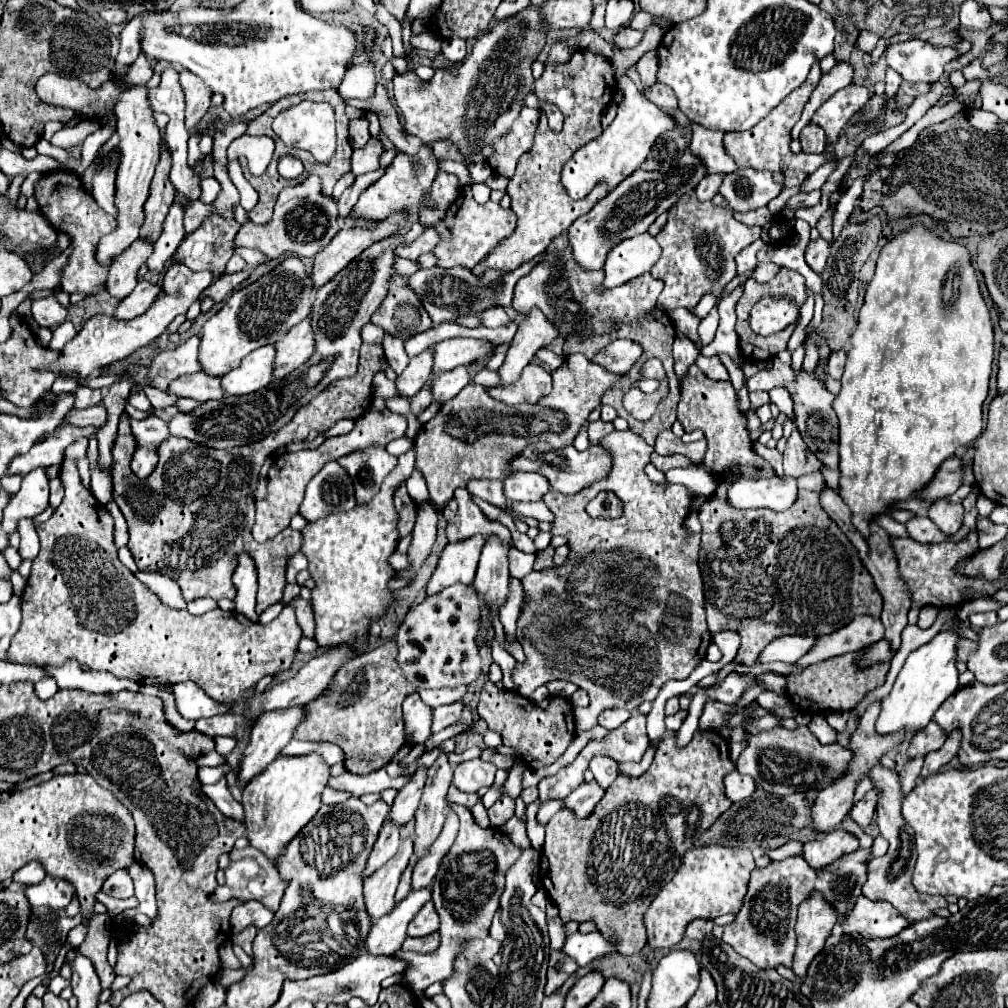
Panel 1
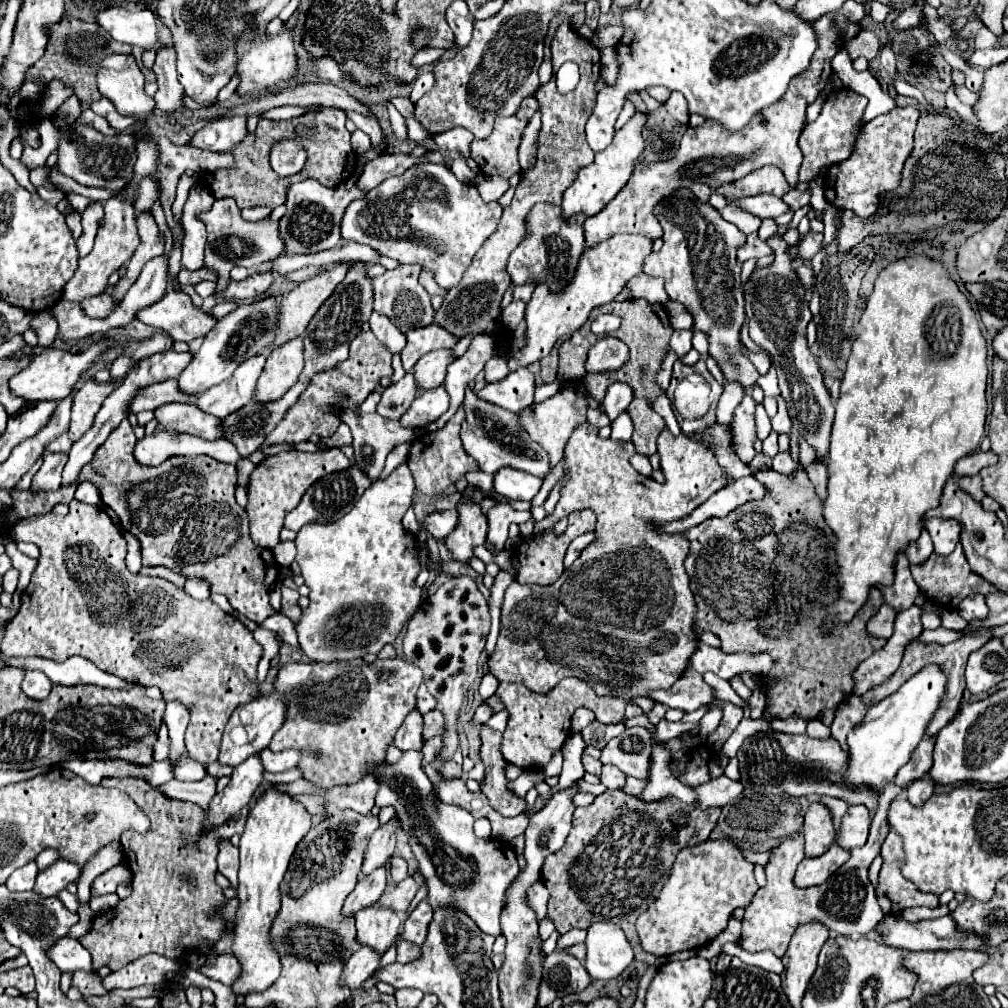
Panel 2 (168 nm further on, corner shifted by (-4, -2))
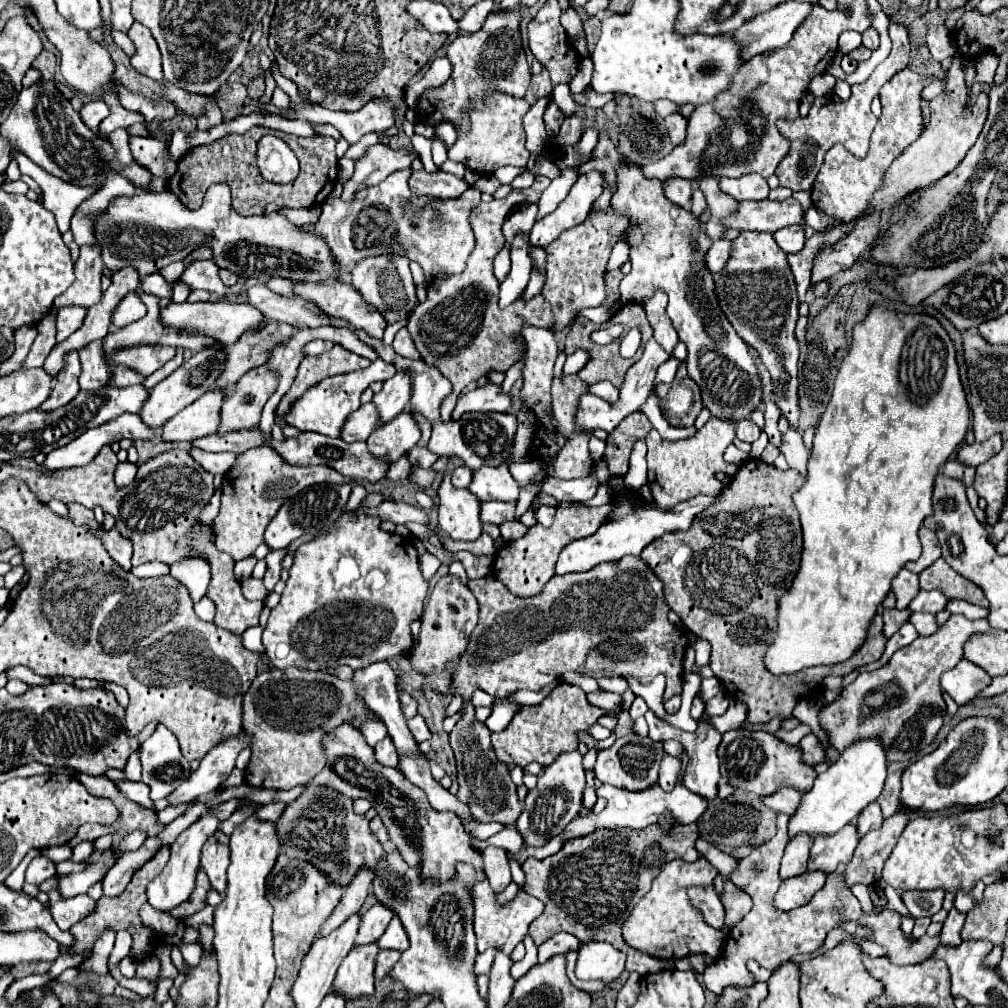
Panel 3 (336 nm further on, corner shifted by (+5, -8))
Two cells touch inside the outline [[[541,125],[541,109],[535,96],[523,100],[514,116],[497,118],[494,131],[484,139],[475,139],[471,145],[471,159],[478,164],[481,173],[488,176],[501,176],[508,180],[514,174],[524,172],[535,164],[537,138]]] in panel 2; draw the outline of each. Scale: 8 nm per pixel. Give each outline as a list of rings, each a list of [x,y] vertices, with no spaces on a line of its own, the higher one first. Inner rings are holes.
[[[535,96],[523,100],[519,111],[514,116],[497,118],[494,131],[484,139],[475,139],[471,145],[471,159],[478,164],[481,173],[488,176],[501,176],[508,180],[514,174],[521,173],[519,164],[519,147],[522,135],[528,123],[539,109],[539,102]]]
[[[541,109],[534,113],[530,123],[527,124],[526,129],[522,135],[519,147],[519,164],[521,172],[527,168],[531,168],[535,164],[537,153],[537,138],[541,125]]]

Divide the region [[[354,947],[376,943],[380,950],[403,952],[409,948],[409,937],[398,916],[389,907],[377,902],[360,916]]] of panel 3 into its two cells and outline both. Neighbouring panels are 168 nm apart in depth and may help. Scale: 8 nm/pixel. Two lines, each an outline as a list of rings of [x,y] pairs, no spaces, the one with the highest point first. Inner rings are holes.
[[[379,902],[374,904],[372,908],[369,908],[363,916],[360,916],[361,922],[357,931],[357,937],[355,937],[354,947],[376,943],[383,932],[385,932],[393,915],[389,907],[383,906]]]
[[[393,915],[385,932],[383,932],[376,944],[380,950],[397,950],[401,953],[409,948],[409,937],[407,937],[398,916]]]

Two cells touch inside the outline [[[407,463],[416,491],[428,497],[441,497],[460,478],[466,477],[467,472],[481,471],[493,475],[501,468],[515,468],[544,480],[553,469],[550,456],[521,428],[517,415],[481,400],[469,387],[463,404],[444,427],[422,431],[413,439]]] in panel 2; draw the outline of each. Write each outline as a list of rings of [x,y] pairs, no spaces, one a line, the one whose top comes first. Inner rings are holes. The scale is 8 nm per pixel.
[[[469,387],[466,388],[466,395],[461,405],[466,412],[466,420],[463,420],[461,427],[463,447],[474,457],[481,472],[493,475],[501,468],[515,468],[529,472],[541,480],[548,478],[553,469],[550,456],[542,445],[530,439],[529,433],[521,428],[517,422],[517,415],[481,400]]]
[[[461,405],[444,427],[434,431],[422,431],[421,435],[411,442],[407,463],[417,492],[428,497],[441,497],[448,488],[455,486],[460,478],[466,477],[467,472],[481,471],[474,457],[463,447],[461,438],[463,420],[466,420],[466,412]]]

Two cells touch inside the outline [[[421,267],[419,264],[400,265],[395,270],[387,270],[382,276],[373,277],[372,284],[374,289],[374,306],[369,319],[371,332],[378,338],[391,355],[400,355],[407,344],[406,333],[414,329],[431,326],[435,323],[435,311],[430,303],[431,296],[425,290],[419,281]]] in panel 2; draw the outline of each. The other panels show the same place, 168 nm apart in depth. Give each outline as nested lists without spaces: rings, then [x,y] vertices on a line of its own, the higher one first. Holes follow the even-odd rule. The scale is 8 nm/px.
[[[406,264],[400,265],[395,270],[387,270],[382,276],[372,278],[374,289],[373,311],[388,317],[390,322],[403,334],[435,323],[435,311],[430,303],[431,296],[421,286],[420,273],[419,264]]]
[[[372,311],[368,322],[371,332],[391,352],[391,355],[400,355],[407,344],[406,335],[398,331],[390,319],[382,313]]]

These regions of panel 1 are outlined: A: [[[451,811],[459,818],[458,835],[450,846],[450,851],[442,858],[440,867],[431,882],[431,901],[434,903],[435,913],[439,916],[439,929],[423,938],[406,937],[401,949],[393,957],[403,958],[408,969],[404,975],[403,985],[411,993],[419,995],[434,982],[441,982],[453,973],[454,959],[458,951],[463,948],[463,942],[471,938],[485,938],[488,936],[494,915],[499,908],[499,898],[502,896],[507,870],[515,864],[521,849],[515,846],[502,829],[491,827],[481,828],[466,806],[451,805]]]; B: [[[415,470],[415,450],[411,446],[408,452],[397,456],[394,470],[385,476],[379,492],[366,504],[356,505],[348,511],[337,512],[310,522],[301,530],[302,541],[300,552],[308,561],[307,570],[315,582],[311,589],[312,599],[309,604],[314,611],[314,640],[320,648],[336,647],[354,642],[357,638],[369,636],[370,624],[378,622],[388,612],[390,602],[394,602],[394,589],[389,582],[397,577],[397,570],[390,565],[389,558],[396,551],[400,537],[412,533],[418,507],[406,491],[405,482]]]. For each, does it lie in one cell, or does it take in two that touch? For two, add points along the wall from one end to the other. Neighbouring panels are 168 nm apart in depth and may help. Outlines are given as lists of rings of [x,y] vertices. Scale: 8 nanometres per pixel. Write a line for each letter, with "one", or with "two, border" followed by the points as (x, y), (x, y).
A: two, border (437, 930), (439, 941), (436, 949), (427, 953), (401, 949)
B: two, border (404, 485), (393, 494), (393, 504), (398, 516), (396, 527), (399, 537)

